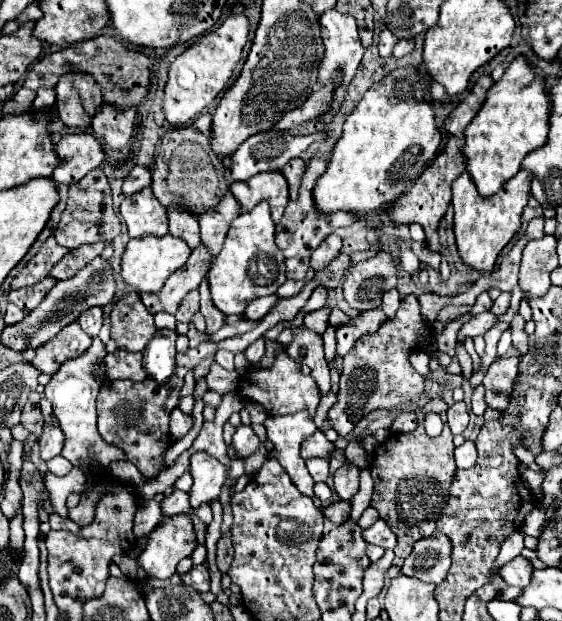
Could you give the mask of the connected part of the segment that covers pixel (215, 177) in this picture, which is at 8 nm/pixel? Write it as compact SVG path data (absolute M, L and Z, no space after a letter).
M201 114L197 122L189 126L179 126L169 132L165 132L161 140L161 148L157 150L155 162L151 166L153 184L151 190L155 198L169 208L169 204L177 204L177 208L189 208L193 216L201 216L207 212L207 208L215 208L221 202L221 196L229 190L229 184L225 180L225 164L223 160L209 148L209 132L213 124L213 114Z

